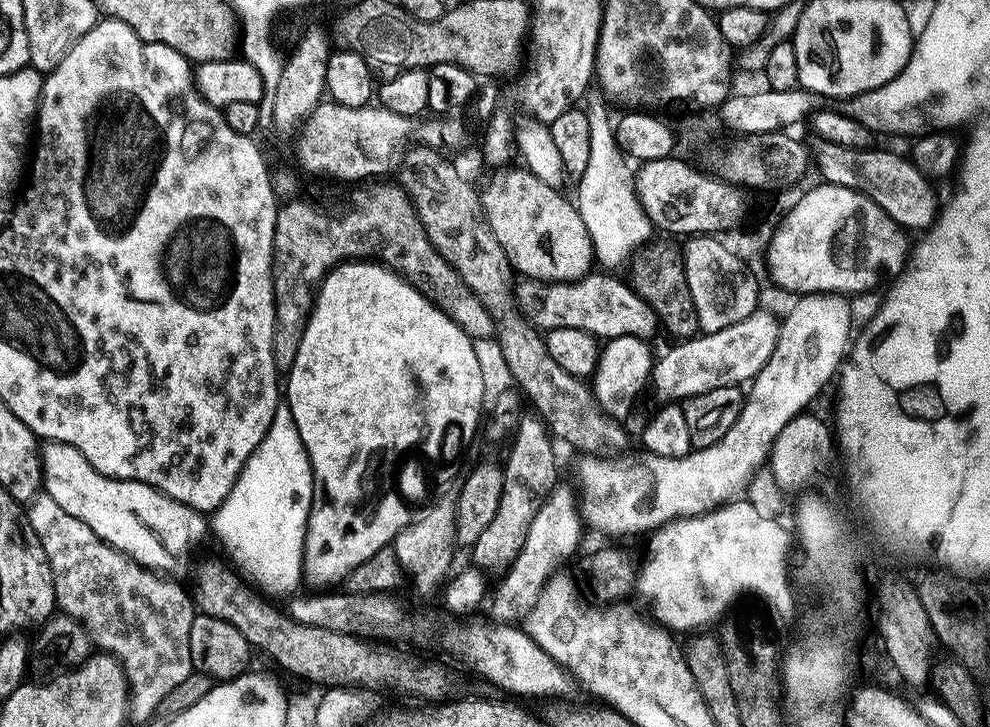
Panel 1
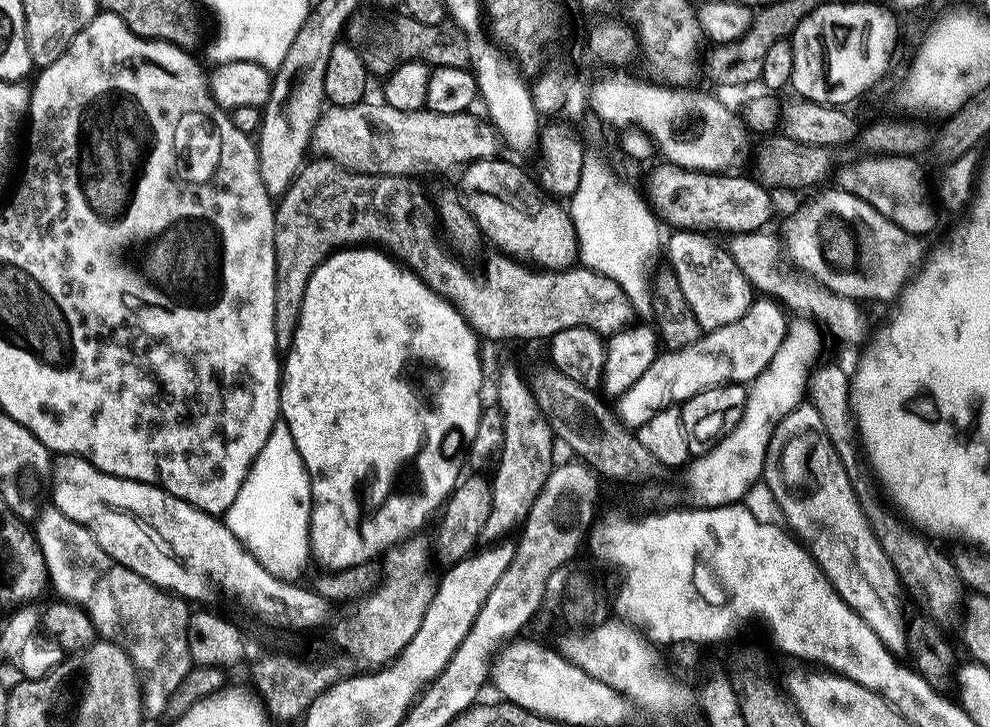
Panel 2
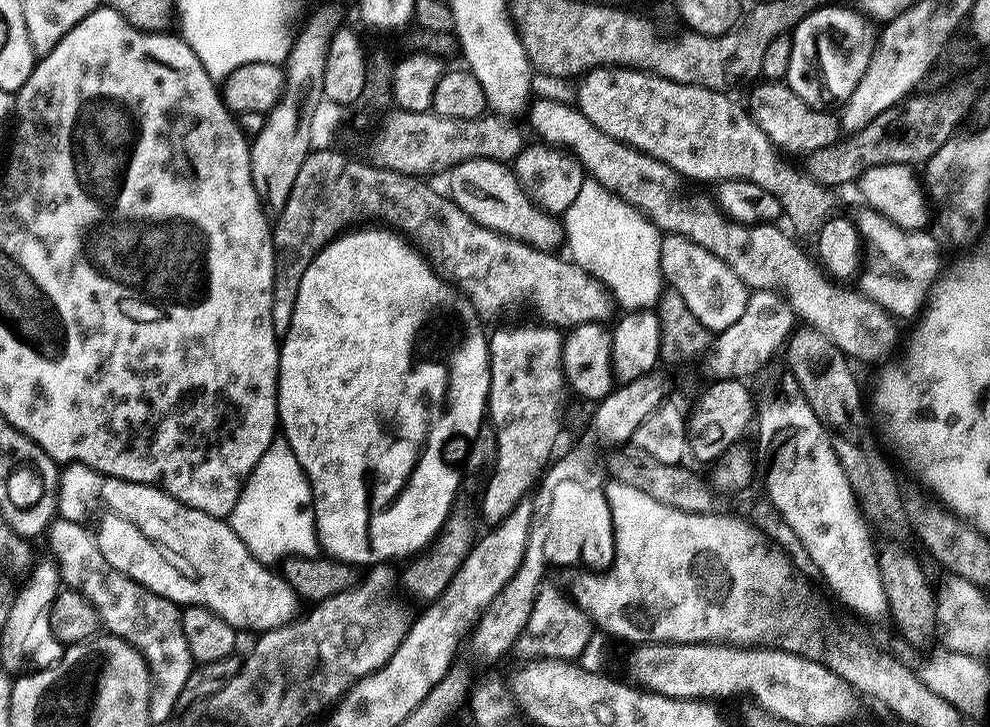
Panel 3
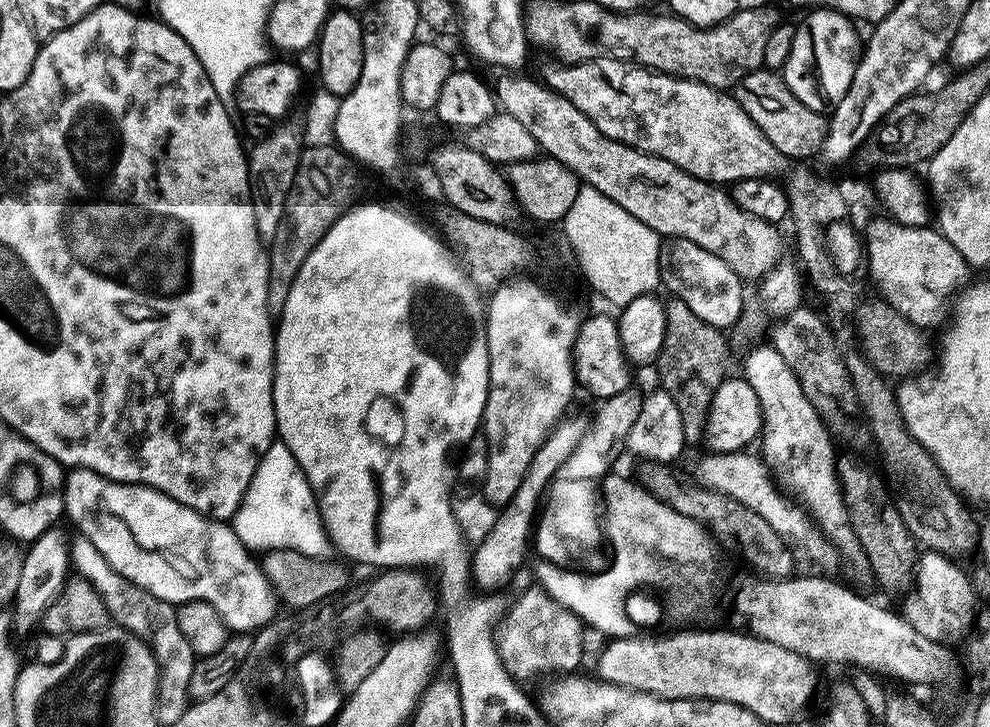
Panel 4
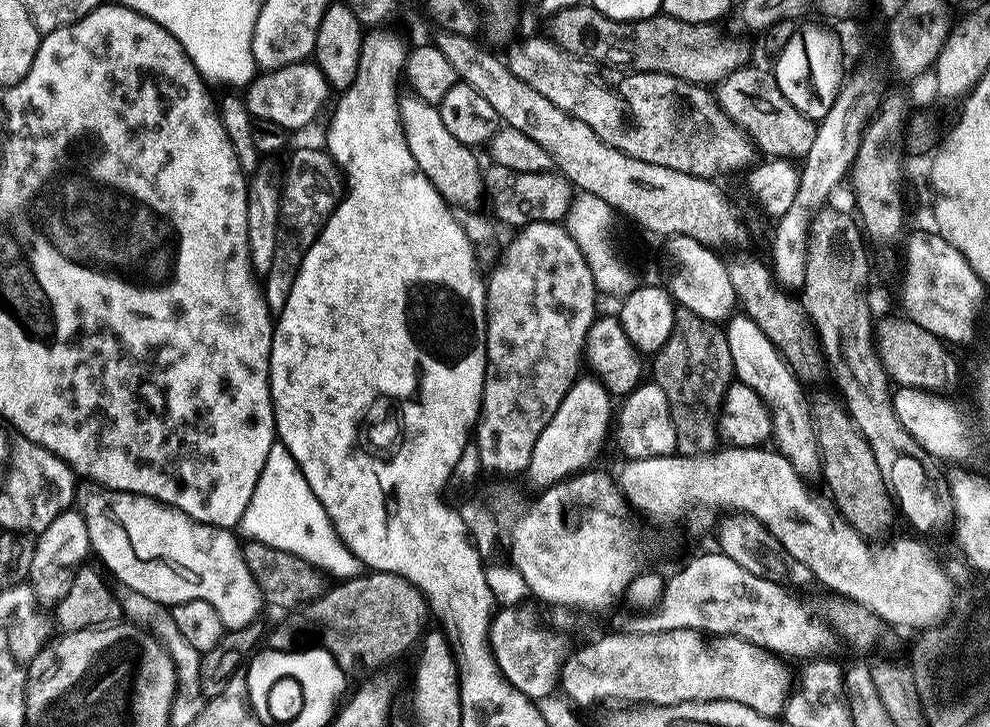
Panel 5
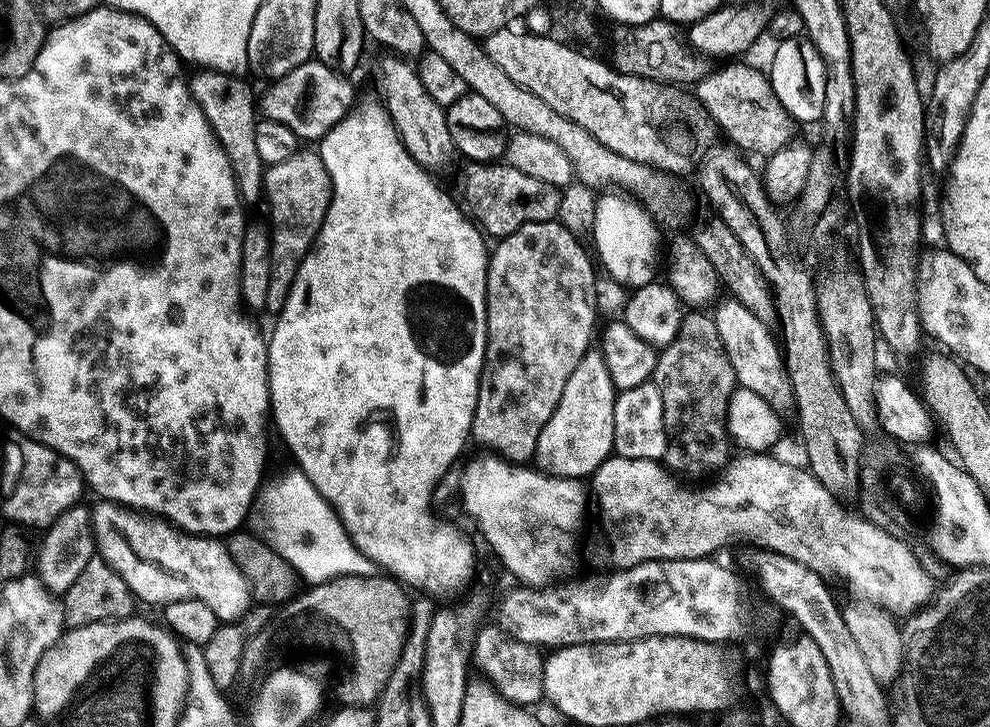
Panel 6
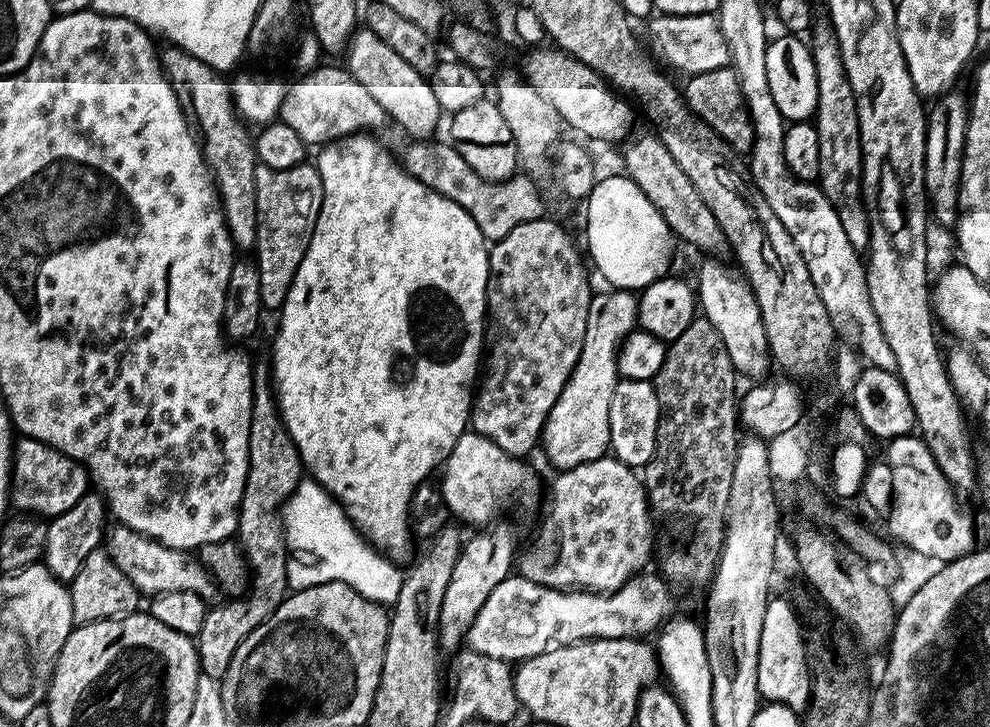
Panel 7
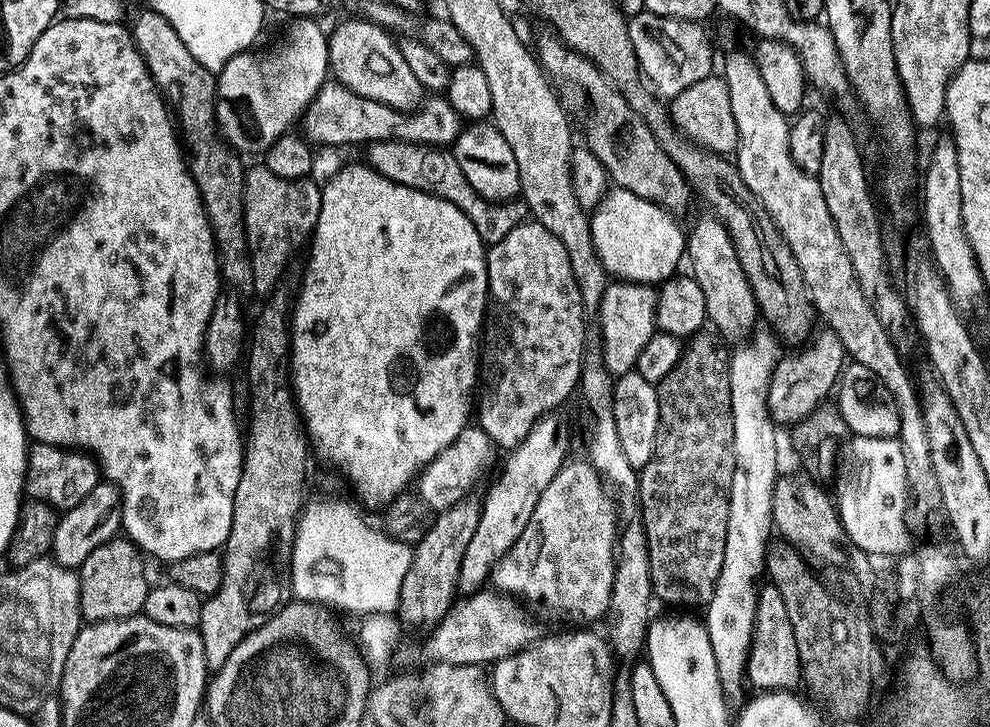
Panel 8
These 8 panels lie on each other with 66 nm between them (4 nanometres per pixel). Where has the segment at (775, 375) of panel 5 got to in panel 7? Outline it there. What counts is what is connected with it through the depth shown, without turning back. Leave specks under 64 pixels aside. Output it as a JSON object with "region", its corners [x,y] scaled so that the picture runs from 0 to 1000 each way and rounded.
{"region":[[[711,355],[711,358],[707,363],[707,370],[703,374],[703,385],[701,384],[701,400],[705,409],[705,424],[709,431],[710,439],[715,440],[717,443],[717,448],[721,448],[721,454],[725,454],[725,459],[729,459],[729,470],[733,470],[733,487],[737,487],[737,498],[740,503],[743,505],[744,513],[748,519],[752,517],[768,517],[764,520],[772,520],[772,517],[776,512],[776,501],[778,506],[778,486],[776,481],[776,466],[774,465],[774,454],[772,453],[772,444],[770,443],[770,432],[766,426],[766,415],[764,414],[764,407],[760,403],[760,395],[756,392],[756,387],[752,384],[751,378],[738,374],[737,370],[734,369],[733,365],[730,363],[730,356],[727,355]]]}

